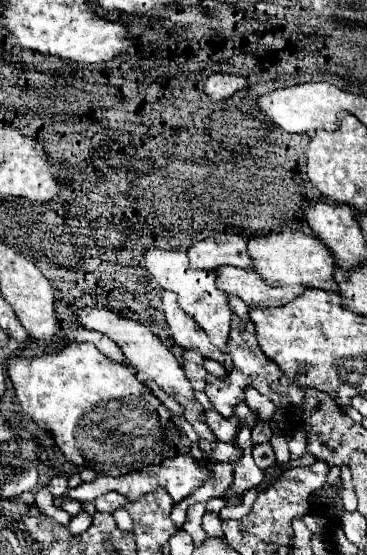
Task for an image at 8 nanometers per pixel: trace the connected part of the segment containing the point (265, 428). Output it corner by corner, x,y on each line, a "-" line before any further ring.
257,422
254,428
255,429
253,429
251,432
253,446
263,442
267,442
273,436
273,431
271,430
268,422

